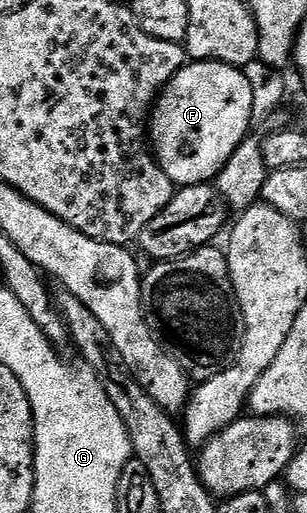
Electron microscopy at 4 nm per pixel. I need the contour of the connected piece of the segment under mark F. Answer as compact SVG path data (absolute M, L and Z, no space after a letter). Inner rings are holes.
M199 60L186 63L184 68L180 68L180 70L174 74L169 85L161 91L161 95L157 97L157 102L151 109L151 148L157 157L157 165L161 167L163 174L167 174L167 178L171 178L171 182L175 186L192 186L194 184L207 184L216 181L217 176L223 170L226 162L231 158L236 148L250 135L251 122L251 85L247 82L247 78L242 72L242 69L231 66L230 64L220 64L214 60Z

